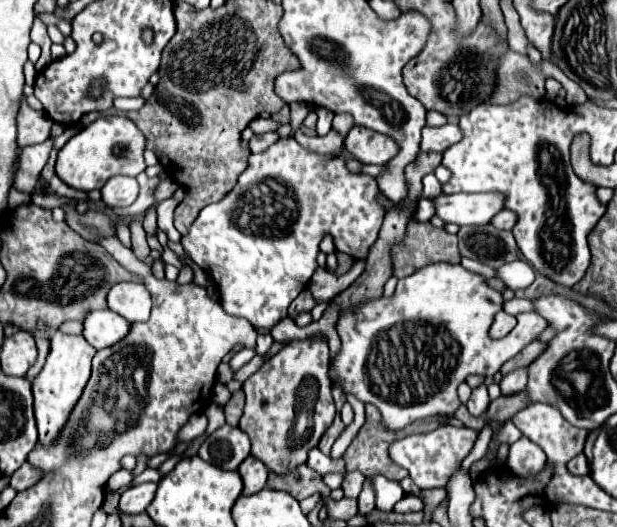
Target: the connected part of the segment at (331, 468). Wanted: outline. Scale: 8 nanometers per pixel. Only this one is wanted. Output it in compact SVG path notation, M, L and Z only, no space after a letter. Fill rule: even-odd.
M312 448L312 452L308 452L308 462L306 462L312 470L320 472L320 474L328 474L328 472L342 472L344 470L344 460L336 460L336 464L332 464L330 456L324 456L320 452L320 448Z

